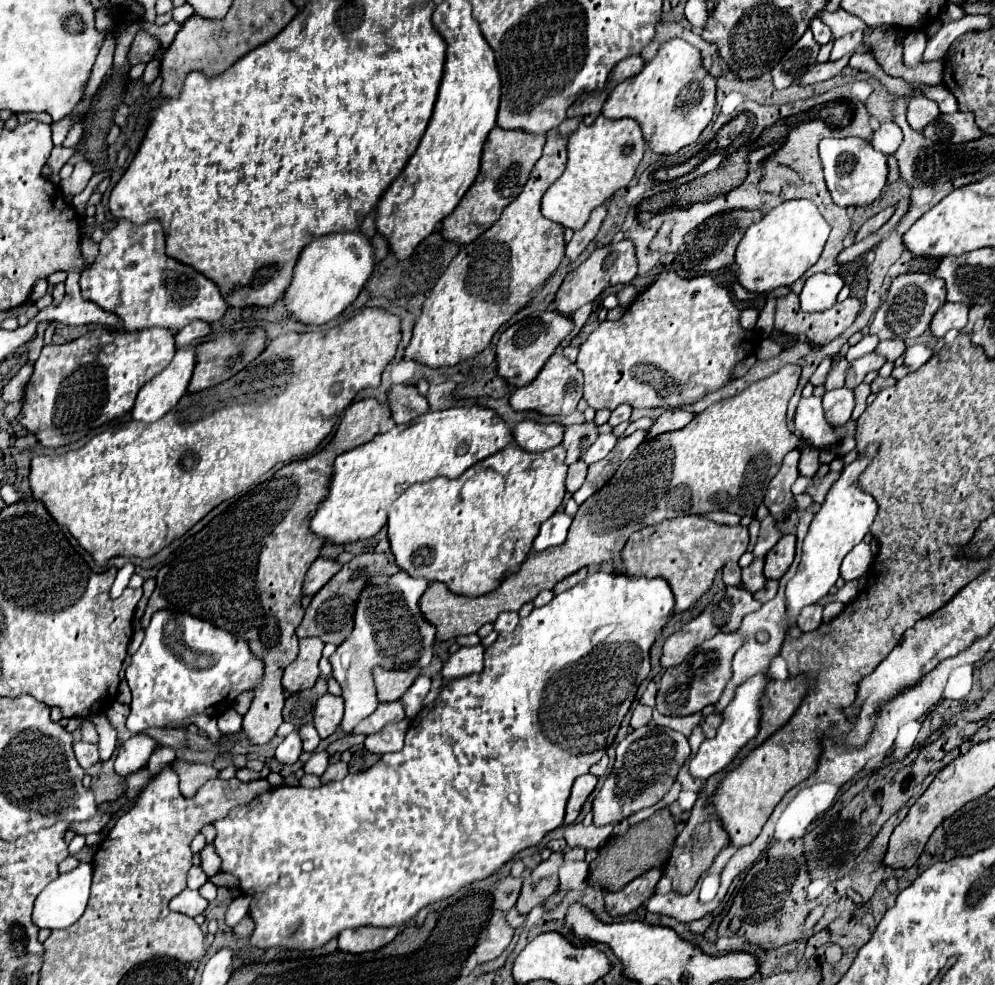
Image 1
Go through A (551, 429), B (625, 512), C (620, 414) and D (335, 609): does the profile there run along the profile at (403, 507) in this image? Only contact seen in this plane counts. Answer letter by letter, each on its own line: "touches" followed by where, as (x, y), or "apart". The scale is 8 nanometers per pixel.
A: touches (537, 451)
B: touches (482, 594)
C: apart
D: touches (395, 561)

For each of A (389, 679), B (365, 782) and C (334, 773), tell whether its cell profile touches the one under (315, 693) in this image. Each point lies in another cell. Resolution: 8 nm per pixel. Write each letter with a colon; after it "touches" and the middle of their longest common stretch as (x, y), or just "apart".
A: apart
B: apart
C: apart

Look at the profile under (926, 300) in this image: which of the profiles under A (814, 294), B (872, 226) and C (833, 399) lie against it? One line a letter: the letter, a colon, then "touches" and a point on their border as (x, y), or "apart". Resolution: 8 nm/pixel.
A: apart
B: apart
C: apart

